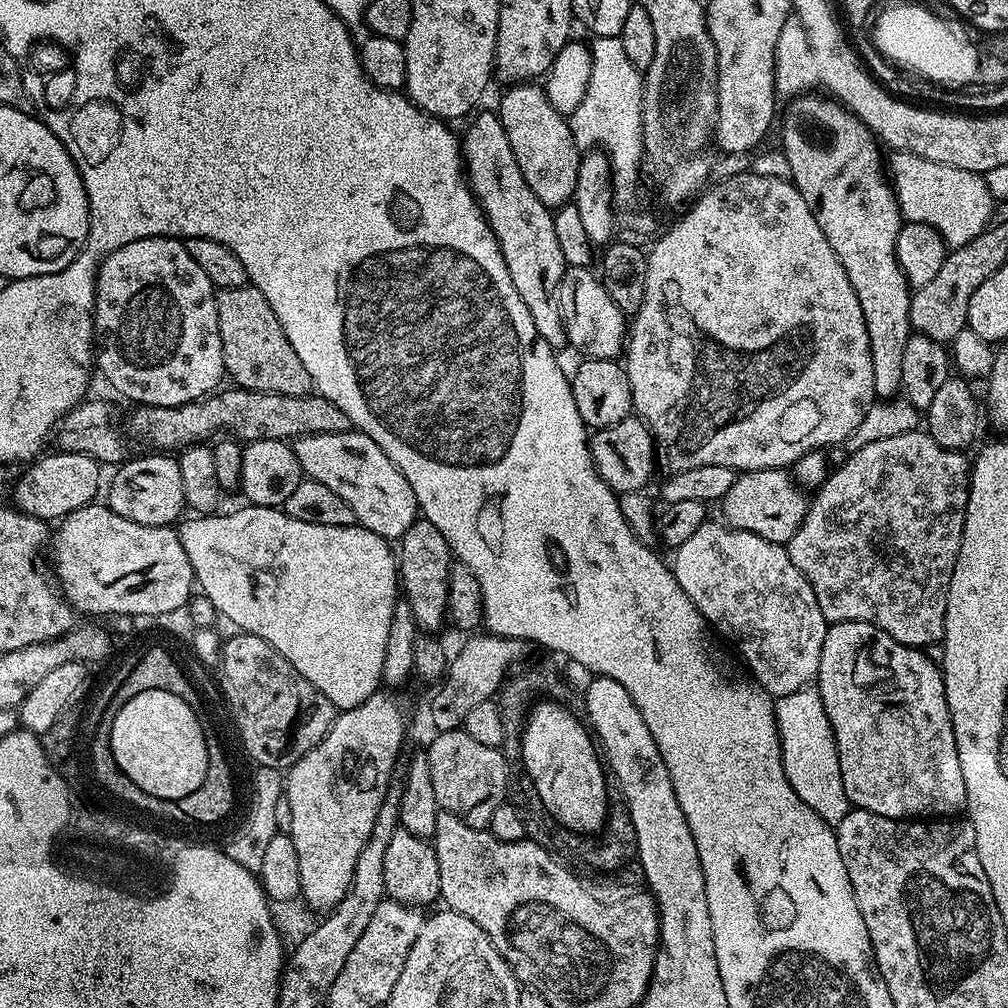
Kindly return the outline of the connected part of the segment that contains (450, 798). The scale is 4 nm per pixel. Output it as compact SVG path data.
M463 727L455 728L449 732L436 732L433 735L432 745L426 748L429 758L431 781L434 784L434 794L437 795L441 809L457 816L466 826L471 828L487 829L494 812L500 804L505 803L508 792L508 772L510 765L504 761L504 754L501 749L482 746L470 734L464 732Z

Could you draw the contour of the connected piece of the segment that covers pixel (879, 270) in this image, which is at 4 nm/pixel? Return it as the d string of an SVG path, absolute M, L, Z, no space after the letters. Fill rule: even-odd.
M797 94L787 101L788 109L784 112L779 143L786 154L786 162L790 162L793 186L802 198L806 198L806 206L810 206L814 214L814 222L822 226L822 234L826 234L830 250L838 254L842 270L846 270L846 278L850 278L850 286L854 286L854 294L858 294L858 306L862 306L862 318L870 338L870 362L874 362L876 395L892 398L901 391L902 354L906 351L908 337L913 335L908 318L913 289L902 274L896 257L896 239L902 223L900 207L886 175L882 156L880 160L881 145L870 129L835 99L827 95L808 95L812 94Z

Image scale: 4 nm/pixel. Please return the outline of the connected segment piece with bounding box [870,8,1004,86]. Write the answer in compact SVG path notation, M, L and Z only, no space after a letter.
M892 8L892 12L884 12L880 28L870 33L870 39L886 59L925 76L936 86L944 80L992 80L996 72L1004 72L1004 64L992 64L992 60L980 64L980 56L976 56L976 48L964 40L964 32L952 32L948 24L932 20L932 16L920 12L920 8Z

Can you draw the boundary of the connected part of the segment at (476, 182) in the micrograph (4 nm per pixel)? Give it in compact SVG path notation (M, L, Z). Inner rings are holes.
M477 111L467 121L469 124L464 136L462 132L462 168L466 173L468 186L476 195L476 201L479 202L480 209L488 220L490 230L502 250L506 270L510 270L510 282L514 282L514 290L518 290L518 298L526 302L538 334L552 349L560 350L560 347L568 344L568 330L560 314L558 299L558 289L561 287L566 265L562 258L562 249L558 246L558 237L554 235L553 209L538 202L538 198L534 198L534 190L526 186L526 178L522 178L522 170L518 170L518 158L514 158L514 150L510 150L510 138L506 138L506 130L502 126L499 115L495 111L479 112Z

